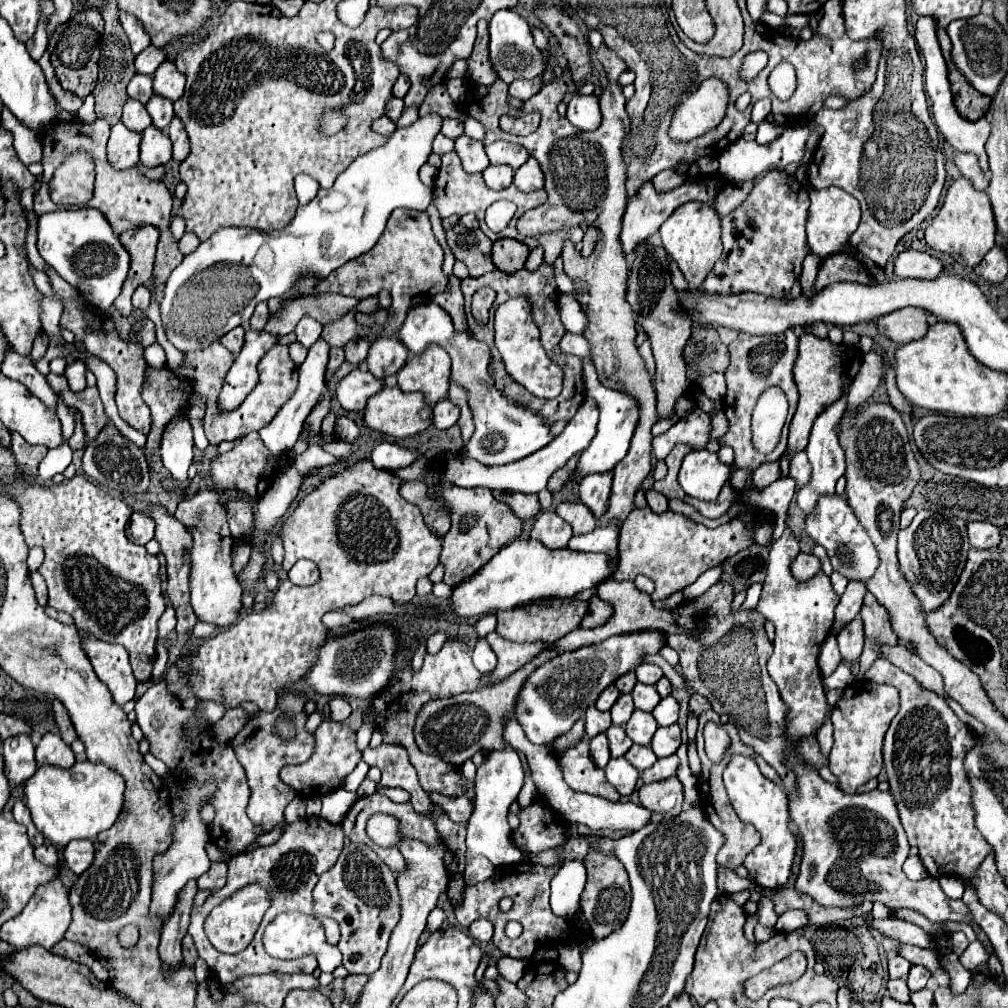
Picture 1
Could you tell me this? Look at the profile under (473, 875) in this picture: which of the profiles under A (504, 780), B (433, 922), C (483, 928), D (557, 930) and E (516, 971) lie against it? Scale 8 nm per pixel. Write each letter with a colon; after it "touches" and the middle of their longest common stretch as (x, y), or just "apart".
A: touches (484, 857)
B: apart
C: apart
D: touches (483, 880)
E: apart

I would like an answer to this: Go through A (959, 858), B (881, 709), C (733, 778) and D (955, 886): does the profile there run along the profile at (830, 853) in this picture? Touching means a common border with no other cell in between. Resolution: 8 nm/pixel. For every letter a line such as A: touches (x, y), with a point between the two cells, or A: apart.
A: touches (899, 817)
B: touches (845, 791)
C: touches (789, 817)
D: touches (945, 893)

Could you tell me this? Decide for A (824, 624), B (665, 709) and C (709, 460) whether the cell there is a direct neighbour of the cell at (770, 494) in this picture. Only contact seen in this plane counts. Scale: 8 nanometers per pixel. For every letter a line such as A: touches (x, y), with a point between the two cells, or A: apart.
A: touches (780, 535)
B: apart
C: apart

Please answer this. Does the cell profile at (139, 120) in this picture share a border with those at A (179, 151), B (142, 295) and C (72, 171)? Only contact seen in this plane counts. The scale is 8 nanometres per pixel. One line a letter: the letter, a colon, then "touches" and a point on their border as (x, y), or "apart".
A: apart
B: apart
C: apart

